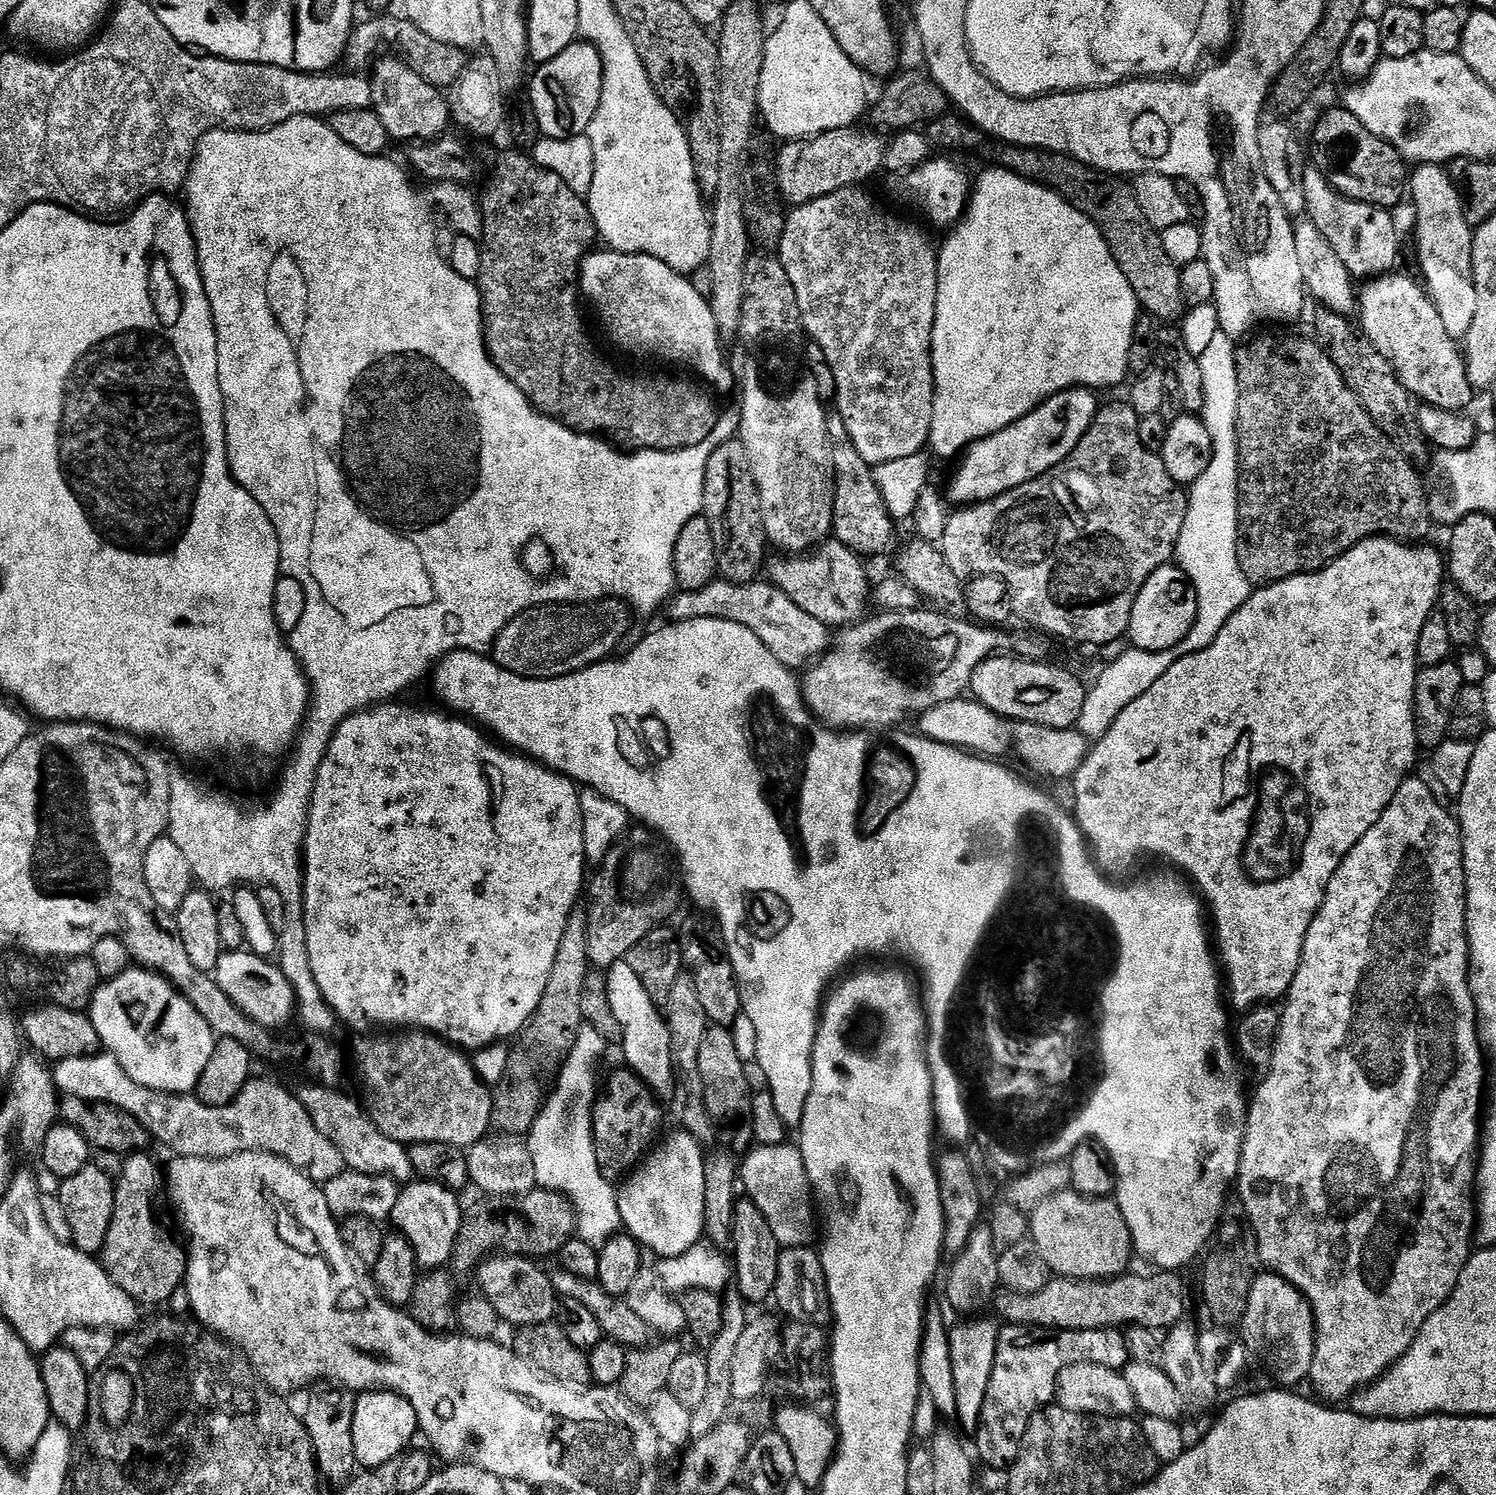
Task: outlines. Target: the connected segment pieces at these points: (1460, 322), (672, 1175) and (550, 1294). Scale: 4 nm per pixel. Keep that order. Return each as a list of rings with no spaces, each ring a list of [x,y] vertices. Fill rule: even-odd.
[[[1438,164],[1413,167],[1406,192],[1412,195],[1416,211],[1416,264],[1424,275],[1422,287],[1442,320],[1442,326],[1454,338],[1463,338],[1470,330],[1474,298],[1472,285],[1472,237],[1470,225],[1464,221],[1462,201],[1447,171]]]
[[[676,1144],[669,1148],[653,1147],[619,1185],[616,1194],[619,1223],[641,1249],[648,1251],[649,1248],[653,1257],[686,1254],[702,1240],[704,1206],[701,1192],[701,1157]]]
[[[492,1254],[476,1272],[479,1295],[488,1300],[501,1321],[504,1319],[506,1323],[513,1324],[516,1330],[547,1325],[547,1320],[556,1312],[558,1293],[552,1287],[549,1275],[532,1264],[535,1263],[531,1259],[522,1256]]]

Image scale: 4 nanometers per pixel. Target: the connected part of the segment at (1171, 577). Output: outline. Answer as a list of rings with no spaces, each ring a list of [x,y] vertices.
[[[1175,563],[1163,564],[1150,578],[1140,585],[1130,604],[1130,611],[1126,616],[1126,636],[1132,639],[1131,647],[1142,652],[1161,652],[1167,648],[1174,648],[1192,628],[1194,619],[1194,593],[1188,583],[1188,577]]]

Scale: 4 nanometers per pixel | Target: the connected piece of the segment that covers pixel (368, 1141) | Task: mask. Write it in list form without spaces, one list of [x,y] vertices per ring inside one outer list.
[[[324,1086],[304,1088],[298,1092],[298,1104],[309,1124],[313,1124],[318,1134],[325,1136],[333,1146],[335,1155],[345,1160],[347,1167],[353,1172],[361,1172],[367,1176],[390,1176],[397,1182],[409,1179],[408,1154],[405,1145],[397,1140],[386,1138],[372,1125],[363,1111],[351,1108],[336,1090]]]

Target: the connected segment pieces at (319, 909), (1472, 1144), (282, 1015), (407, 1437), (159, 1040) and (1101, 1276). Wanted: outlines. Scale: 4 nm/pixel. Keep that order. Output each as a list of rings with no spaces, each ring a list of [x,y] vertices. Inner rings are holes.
[[[381,702],[345,718],[328,742],[312,786],[302,862],[310,974],[337,1021],[360,1032],[356,1034],[371,1033],[376,1030],[371,1028],[381,1024],[384,1030],[419,1030],[460,1050],[488,1050],[499,1045],[499,1040],[511,1041],[519,1036],[538,1010],[554,954],[558,954],[558,942],[562,942],[568,918],[577,907],[576,895],[581,895],[586,880],[578,788],[566,776],[493,742],[475,723],[459,715],[396,703],[400,702]]]
[[[1408,778],[1408,779],[1405,779],[1405,781],[1404,781],[1404,783],[1403,783],[1403,784],[1401,784],[1401,785],[1400,785],[1400,787],[1399,787],[1399,788],[1397,788],[1397,789],[1396,789],[1396,792],[1395,792],[1395,794],[1393,794],[1393,795],[1392,795],[1392,799],[1391,799],[1391,800],[1389,800],[1389,802],[1388,802],[1388,804],[1387,804],[1387,805],[1386,805],[1386,806],[1385,806],[1385,808],[1384,808],[1384,811],[1383,811],[1383,812],[1381,812],[1381,813],[1380,813],[1380,815],[1379,815],[1379,816],[1377,816],[1377,818],[1376,818],[1376,821],[1374,821],[1374,823],[1373,823],[1373,824],[1372,824],[1372,828],[1371,828],[1371,829],[1370,829],[1370,830],[1366,830],[1366,834],[1365,834],[1365,835],[1364,835],[1364,837],[1363,837],[1363,838],[1361,838],[1361,840],[1360,840],[1360,841],[1358,841],[1358,843],[1357,843],[1357,844],[1355,844],[1355,846],[1354,846],[1354,847],[1352,847],[1352,849],[1350,849],[1350,850],[1349,850],[1349,852],[1348,852],[1348,855],[1347,855],[1347,856],[1345,856],[1345,857],[1344,857],[1344,859],[1343,859],[1343,860],[1341,860],[1341,862],[1340,862],[1340,864],[1339,864],[1339,865],[1337,865],[1337,867],[1336,867],[1336,872],[1335,872],[1335,873],[1333,873],[1333,875],[1332,875],[1332,876],[1331,876],[1331,878],[1329,878],[1329,880],[1328,880],[1328,883],[1327,883],[1327,885],[1326,885],[1326,891],[1325,891],[1325,894],[1324,894],[1324,898],[1323,898],[1323,900],[1321,900],[1321,901],[1320,901],[1320,908],[1319,908],[1319,910],[1318,910],[1318,911],[1316,911],[1316,914],[1315,914],[1315,916],[1313,916],[1313,918],[1312,918],[1312,921],[1311,921],[1311,922],[1310,922],[1310,926],[1309,926],[1309,927],[1308,927],[1308,929],[1307,929],[1307,930],[1306,930],[1306,934],[1305,934],[1305,935],[1304,935],[1304,944],[1303,944],[1303,945],[1301,945],[1301,947],[1300,947],[1300,961],[1299,961],[1299,962],[1298,962],[1298,964],[1297,964],[1297,966],[1296,966],[1296,973],[1295,973],[1295,974],[1294,974],[1294,978],[1293,978],[1293,979],[1292,979],[1292,985],[1291,985],[1291,986],[1290,986],[1290,987],[1288,987],[1288,994],[1287,994],[1287,996],[1285,996],[1285,997],[1283,997],[1283,1000],[1282,1000],[1282,1005],[1283,1005],[1283,1004],[1284,1004],[1284,1009],[1282,1009],[1282,1010],[1281,1010],[1281,1009],[1279,1009],[1279,1012],[1278,1012],[1278,1023],[1277,1023],[1277,1026],[1276,1026],[1276,1040],[1275,1040],[1275,1041],[1273,1041],[1273,1043],[1272,1043],[1272,1057],[1271,1057],[1271,1058],[1270,1058],[1270,1059],[1269,1059],[1269,1060],[1268,1060],[1268,1062],[1267,1062],[1267,1065],[1266,1065],[1266,1071],[1268,1071],[1268,1073],[1266,1073],[1266,1074],[1265,1074],[1265,1076],[1264,1076],[1264,1077],[1262,1077],[1262,1078],[1261,1078],[1261,1080],[1260,1080],[1260,1085],[1258,1085],[1258,1086],[1257,1086],[1257,1088],[1256,1088],[1256,1093],[1254,1093],[1254,1094],[1253,1094],[1253,1096],[1252,1096],[1252,1101],[1250,1101],[1250,1102],[1249,1102],[1249,1104],[1248,1104],[1248,1117],[1246,1117],[1246,1118],[1245,1118],[1245,1120],[1242,1120],[1242,1143],[1241,1143],[1241,1145],[1240,1145],[1240,1168],[1239,1168],[1239,1170],[1238,1170],[1238,1171],[1236,1171],[1236,1179],[1235,1179],[1235,1181],[1234,1181],[1234,1188],[1235,1188],[1235,1191],[1237,1191],[1237,1190],[1238,1190],[1238,1191],[1240,1191],[1240,1204],[1241,1204],[1241,1206],[1242,1206],[1242,1207],[1244,1207],[1244,1216],[1245,1216],[1245,1218],[1246,1218],[1246,1219],[1248,1219],[1248,1224],[1249,1224],[1249,1226],[1250,1226],[1250,1227],[1252,1227],[1252,1236],[1253,1236],[1253,1238],[1254,1238],[1254,1239],[1256,1239],[1256,1252],[1255,1252],[1255,1248],[1254,1248],[1254,1256],[1255,1256],[1255,1259],[1256,1259],[1256,1256],[1257,1256],[1257,1258],[1258,1258],[1258,1259],[1260,1259],[1260,1260],[1261,1260],[1261,1262],[1262,1262],[1262,1263],[1264,1263],[1264,1264],[1265,1264],[1265,1266],[1266,1266],[1266,1267],[1268,1267],[1268,1268],[1265,1268],[1265,1269],[1267,1269],[1267,1271],[1268,1271],[1268,1272],[1269,1272],[1269,1273],[1272,1273],[1272,1274],[1275,1274],[1275,1275],[1278,1275],[1278,1276],[1281,1276],[1281,1278],[1283,1278],[1283,1279],[1284,1279],[1284,1280],[1287,1280],[1287,1281],[1288,1281],[1288,1283],[1289,1283],[1289,1284],[1293,1284],[1293,1285],[1294,1285],[1294,1286],[1295,1286],[1295,1288],[1296,1288],[1296,1290],[1297,1290],[1297,1292],[1299,1292],[1299,1293],[1300,1293],[1300,1295],[1301,1295],[1301,1296],[1303,1296],[1303,1297],[1304,1297],[1304,1299],[1305,1299],[1305,1301],[1306,1301],[1306,1304],[1307,1304],[1307,1307],[1308,1307],[1308,1308],[1309,1308],[1309,1309],[1310,1309],[1310,1320],[1311,1320],[1311,1323],[1312,1323],[1312,1324],[1313,1324],[1313,1325],[1314,1325],[1314,1332],[1315,1332],[1315,1328],[1316,1328],[1316,1345],[1314,1345],[1314,1346],[1313,1346],[1313,1348],[1312,1348],[1312,1349],[1310,1349],[1310,1355],[1311,1355],[1311,1357],[1312,1357],[1312,1361],[1311,1361],[1311,1362],[1310,1362],[1310,1368],[1309,1368],[1309,1370],[1308,1370],[1308,1380],[1309,1380],[1309,1381],[1310,1381],[1310,1385],[1311,1385],[1311,1384],[1312,1384],[1312,1388],[1313,1388],[1313,1390],[1314,1390],[1314,1391],[1316,1391],[1316,1392],[1317,1392],[1317,1394],[1316,1394],[1316,1393],[1315,1393],[1315,1395],[1316,1395],[1316,1396],[1317,1396],[1317,1397],[1319,1397],[1319,1399],[1320,1399],[1320,1400],[1321,1400],[1321,1401],[1324,1401],[1324,1402],[1327,1402],[1327,1403],[1328,1403],[1328,1404],[1329,1404],[1329,1405],[1332,1405],[1332,1406],[1336,1406],[1336,1405],[1339,1405],[1339,1403],[1338,1403],[1338,1402],[1339,1402],[1339,1400],[1344,1400],[1344,1399],[1345,1399],[1345,1400],[1344,1400],[1344,1401],[1347,1401],[1347,1400],[1348,1400],[1348,1399],[1349,1399],[1349,1398],[1351,1398],[1351,1397],[1353,1397],[1353,1396],[1355,1396],[1355,1395],[1356,1395],[1356,1393],[1357,1393],[1357,1392],[1359,1392],[1359,1391],[1360,1391],[1360,1389],[1361,1389],[1361,1388],[1363,1388],[1363,1387],[1365,1387],[1365,1386],[1367,1386],[1367,1385],[1369,1385],[1369,1384],[1371,1384],[1371,1383],[1372,1383],[1372,1381],[1374,1381],[1374,1380],[1377,1380],[1377,1378],[1379,1378],[1379,1376],[1383,1376],[1383,1375],[1384,1375],[1384,1373],[1385,1373],[1385,1372],[1387,1372],[1387,1371],[1388,1371],[1388,1369],[1389,1369],[1389,1368],[1391,1368],[1391,1367],[1392,1367],[1392,1365],[1393,1365],[1393,1364],[1395,1364],[1395,1363],[1396,1363],[1396,1361],[1397,1361],[1397,1360],[1399,1360],[1399,1359],[1400,1359],[1400,1356],[1401,1356],[1401,1354],[1402,1354],[1402,1353],[1404,1353],[1404,1351],[1405,1351],[1405,1350],[1406,1350],[1406,1349],[1407,1349],[1407,1348],[1408,1348],[1408,1347],[1409,1347],[1409,1346],[1411,1346],[1411,1344],[1412,1344],[1412,1337],[1413,1337],[1413,1335],[1414,1335],[1414,1329],[1415,1329],[1415,1328],[1416,1328],[1416,1327],[1417,1327],[1417,1325],[1419,1325],[1419,1324],[1420,1324],[1420,1323],[1421,1323],[1421,1321],[1423,1321],[1423,1320],[1424,1320],[1424,1319],[1425,1319],[1425,1317],[1427,1317],[1427,1315],[1428,1315],[1428,1313],[1430,1313],[1430,1312],[1435,1312],[1435,1311],[1436,1311],[1436,1309],[1437,1309],[1437,1308],[1439,1308],[1439,1307],[1440,1307],[1440,1305],[1441,1305],[1441,1304],[1445,1304],[1445,1302],[1447,1302],[1447,1301],[1448,1301],[1448,1295],[1449,1295],[1449,1293],[1451,1293],[1451,1292],[1452,1292],[1452,1287],[1453,1287],[1453,1285],[1454,1285],[1454,1284],[1455,1284],[1455,1281],[1456,1281],[1456,1279],[1457,1279],[1457,1277],[1459,1277],[1459,1276],[1460,1276],[1460,1269],[1461,1269],[1461,1268],[1463,1268],[1463,1267],[1464,1267],[1464,1265],[1465,1265],[1465,1264],[1467,1264],[1467,1263],[1468,1263],[1468,1258],[1469,1258],[1469,1255],[1470,1255],[1470,1247],[1469,1247],[1469,1248],[1468,1248],[1468,1240],[1467,1240],[1467,1238],[1466,1238],[1466,1237],[1464,1237],[1464,1224],[1463,1224],[1463,1220],[1464,1220],[1464,1211],[1466,1211],[1466,1210],[1467,1210],[1467,1208],[1468,1208],[1468,1184],[1469,1184],[1469,1188],[1470,1188],[1470,1181],[1471,1181],[1471,1180],[1472,1180],[1472,1179],[1473,1179],[1473,1176],[1474,1176],[1474,1155],[1475,1155],[1475,1152],[1476,1152],[1476,1147],[1477,1147],[1477,1144],[1478,1144],[1478,1140],[1477,1140],[1477,1137],[1476,1137],[1476,1140],[1475,1140],[1475,1138],[1474,1138],[1474,1136],[1473,1136],[1473,1134],[1472,1134],[1472,1132],[1471,1132],[1471,1130],[1470,1130],[1470,1129],[1468,1129],[1468,1128],[1467,1128],[1467,1126],[1466,1126],[1466,1125],[1464,1125],[1464,1124],[1463,1124],[1463,1122],[1462,1122],[1462,1121],[1460,1121],[1460,1115],[1462,1115],[1462,1114],[1463,1114],[1463,1112],[1464,1112],[1464,1060],[1463,1060],[1463,1058],[1462,1058],[1462,1057],[1460,1057],[1460,1048],[1459,1048],[1459,1044],[1460,1044],[1460,1040],[1459,1040],[1459,1036],[1460,1036],[1460,1008],[1459,1008],[1459,1006],[1458,1006],[1458,1005],[1456,1005],[1456,995],[1458,995],[1458,994],[1459,994],[1459,992],[1460,992],[1460,991],[1461,991],[1461,992],[1462,992],[1462,993],[1463,993],[1463,992],[1464,992],[1464,991],[1465,991],[1465,988],[1466,988],[1466,956],[1465,956],[1465,953],[1464,953],[1464,952],[1463,952],[1463,951],[1462,951],[1462,927],[1463,927],[1463,909],[1462,909],[1462,876],[1461,876],[1461,873],[1460,873],[1460,872],[1459,872],[1459,871],[1458,871],[1458,863],[1459,863],[1459,860],[1460,860],[1460,859],[1459,859],[1459,845],[1458,845],[1458,844],[1457,844],[1457,841],[1456,841],[1456,840],[1455,840],[1455,837],[1454,837],[1454,832],[1453,832],[1453,829],[1452,829],[1452,832],[1451,832],[1451,830],[1450,830],[1450,829],[1448,829],[1448,820],[1447,820],[1447,818],[1446,818],[1446,817],[1444,817],[1444,812],[1443,812],[1443,810],[1442,810],[1442,809],[1440,809],[1440,808],[1439,808],[1439,806],[1438,806],[1438,805],[1436,805],[1436,804],[1435,804],[1435,803],[1436,803],[1436,804],[1439,804],[1439,803],[1437,803],[1437,801],[1436,801],[1436,800],[1435,800],[1435,799],[1433,799],[1433,794],[1432,794],[1432,792],[1431,792],[1431,790],[1429,790],[1429,789],[1428,789],[1428,788],[1427,788],[1427,786],[1426,786],[1426,785],[1424,785],[1424,781],[1423,781],[1423,780],[1421,780],[1421,779],[1419,779],[1419,778],[1413,778],[1413,780],[1412,780],[1412,778]]]
[[[225,951],[217,959],[214,979],[223,994],[240,1012],[244,1012],[255,1024],[269,1030],[280,1030],[288,1019],[293,1019],[297,1000],[292,986],[275,963],[267,964],[252,952]]]
[[[369,1390],[355,1397],[352,1405],[351,1455],[364,1470],[379,1470],[409,1447],[412,1435],[417,1435],[416,1411],[410,1401],[396,1392]]]
[[[127,970],[120,976],[105,979],[95,989],[90,999],[86,1015],[92,1022],[96,1039],[107,1055],[120,1063],[120,1069],[138,1085],[150,1092],[188,1094],[196,1087],[196,1082],[204,1069],[206,1053],[210,1048],[210,1029],[189,1000],[176,991],[165,979],[152,970]]]
[[[1074,1191],[1059,1192],[1042,1202],[1030,1214],[1027,1235],[1040,1264],[1049,1273],[1065,1280],[1107,1280],[1121,1275],[1130,1257],[1128,1227],[1120,1217],[1120,1209],[1111,1199],[1081,1196]]]

